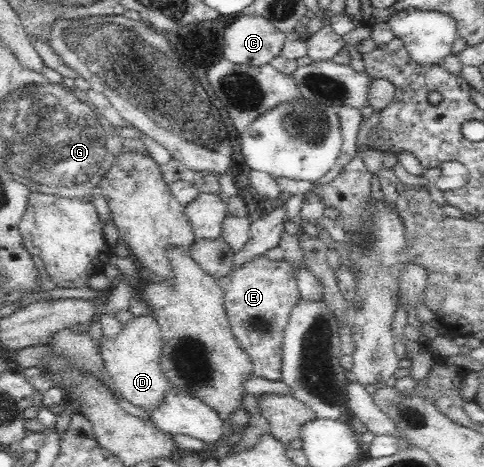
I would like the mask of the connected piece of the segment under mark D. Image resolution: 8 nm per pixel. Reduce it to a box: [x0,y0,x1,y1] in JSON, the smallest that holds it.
[101,315,170,410]

